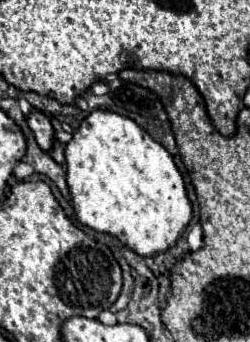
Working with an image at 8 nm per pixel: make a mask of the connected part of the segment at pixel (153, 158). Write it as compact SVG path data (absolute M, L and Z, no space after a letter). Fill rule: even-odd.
M94 110L74 132L64 154L72 206L84 226L116 236L142 256L162 254L178 242L192 218L184 178L172 154L134 120Z

